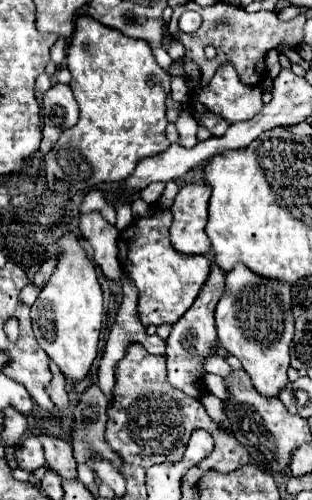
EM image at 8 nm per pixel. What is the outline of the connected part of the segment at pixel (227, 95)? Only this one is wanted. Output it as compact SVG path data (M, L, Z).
M229 62L215 72L207 86L195 86L191 92L209 112L223 116L229 124L249 120L263 108L263 92L257 86L245 86Z

